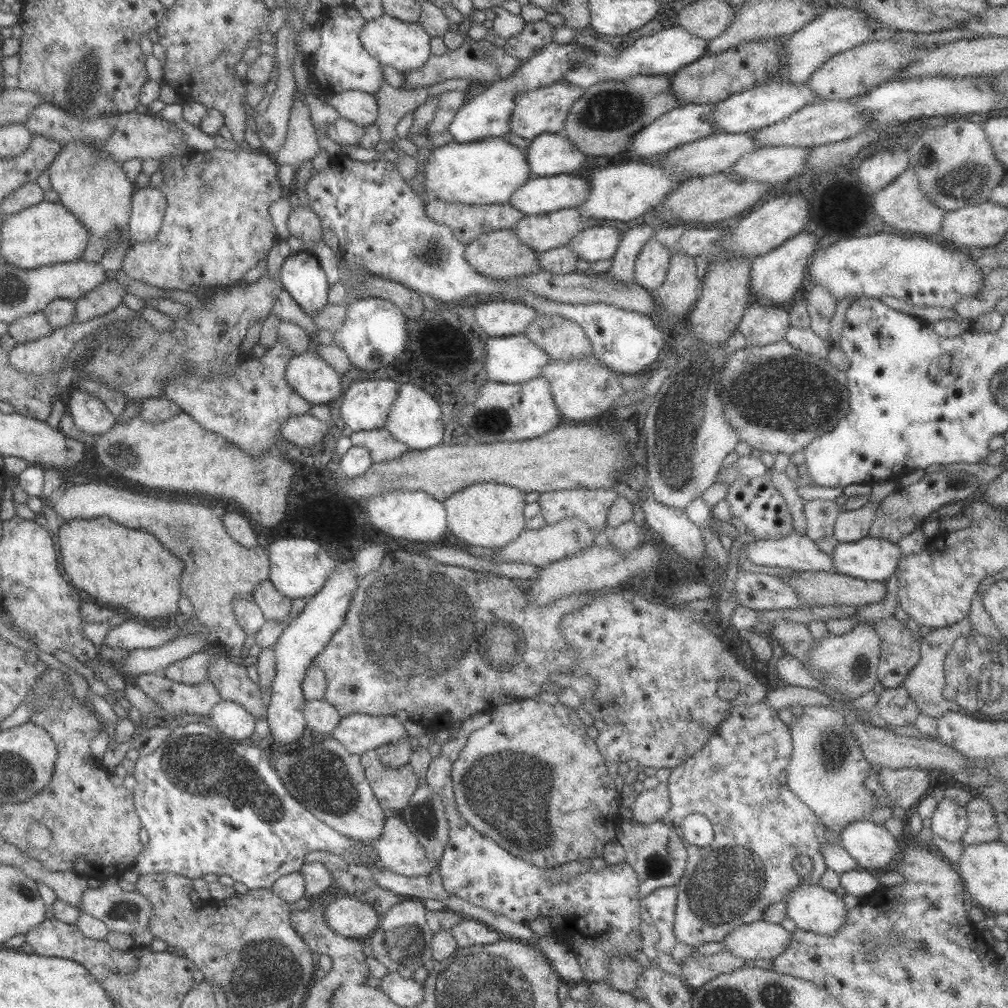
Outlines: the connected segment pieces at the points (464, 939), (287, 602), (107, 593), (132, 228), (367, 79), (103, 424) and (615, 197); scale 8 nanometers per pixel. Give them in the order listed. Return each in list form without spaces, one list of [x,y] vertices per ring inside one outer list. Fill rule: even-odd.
[[[472,918],[461,919],[450,928],[449,932],[455,939],[456,946],[461,948],[491,944],[506,937],[500,931]]]
[[[268,578],[255,585],[251,599],[268,624],[286,620],[292,606],[292,599],[279,594]]]
[[[105,515],[90,519],[67,519],[58,529],[57,544],[61,566],[69,577],[69,582],[91,594],[91,598],[95,598],[94,602],[103,602],[102,606],[130,612],[132,618],[146,623],[154,624],[166,617],[168,621],[174,619],[178,610],[177,602],[181,597],[180,574],[184,564],[181,564],[177,555],[166,550],[150,532],[125,528]]]
[[[157,187],[135,188],[128,218],[128,240],[149,243],[162,227],[167,201]]]
[[[351,4],[323,6],[315,24],[320,34],[320,45],[313,54],[306,56],[305,60],[309,79],[321,94],[361,91],[373,97],[384,83],[382,64],[369,56],[359,40],[365,21]]]
[[[78,389],[71,393],[67,402],[67,412],[76,428],[89,435],[107,432],[118,419],[101,404],[97,395]]]
[[[627,162],[619,166],[607,166],[607,168],[595,168],[589,176],[589,195],[578,206],[588,222],[596,219],[605,220],[633,220],[645,212],[649,212],[661,204],[662,200],[681,183],[681,178],[673,176],[671,172],[665,172],[663,167],[651,164],[639,164],[639,162]]]

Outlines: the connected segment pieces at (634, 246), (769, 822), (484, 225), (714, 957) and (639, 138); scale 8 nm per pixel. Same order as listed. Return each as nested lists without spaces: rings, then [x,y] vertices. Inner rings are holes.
[[[642,224],[635,228],[622,230],[619,246],[611,258],[609,273],[622,283],[634,280],[634,263],[641,247],[656,234],[655,226]]]
[[[760,700],[757,704],[739,704],[732,707],[727,713],[727,716],[720,722],[715,728],[715,731],[709,736],[705,747],[701,750],[694,752],[693,756],[690,756],[670,771],[668,776],[666,787],[668,788],[668,795],[670,798],[669,810],[665,813],[665,816],[660,820],[661,823],[667,825],[675,831],[682,838],[683,846],[688,852],[688,859],[682,878],[676,883],[677,896],[676,905],[674,908],[674,919],[672,926],[672,933],[676,942],[681,944],[687,944],[687,946],[698,947],[706,942],[720,942],[720,940],[734,928],[737,928],[744,924],[752,923],[756,920],[761,920],[764,915],[765,909],[773,903],[783,900],[784,896],[797,885],[801,884],[818,884],[820,877],[826,870],[826,866],[823,860],[823,855],[820,853],[822,844],[827,842],[825,839],[824,825],[819,822],[819,819],[814,815],[814,812],[809,812],[809,808],[805,808],[805,804],[801,804],[797,800],[797,796],[793,796],[793,792],[787,788],[787,782],[785,782],[785,766],[790,762],[790,756],[792,753],[792,741],[790,736],[790,728],[777,717],[777,711],[768,707],[768,704],[764,703],[764,700]],[[691,813],[702,814],[713,826],[713,842],[711,846],[698,847],[690,845],[685,842],[685,838],[681,834],[681,821]],[[795,856],[808,856],[812,861],[812,872],[809,872],[807,876],[799,877],[795,870],[791,867],[791,862]]]
[[[433,198],[426,202],[425,212],[437,224],[449,227],[453,236],[464,245],[485,232],[512,229],[524,215],[509,203],[468,205]]]
[[[723,950],[711,953],[709,956],[689,956],[680,966],[682,978],[685,978],[685,986],[694,990],[704,986],[718,974],[729,974],[744,966],[745,960],[727,954]]]
[[[713,103],[679,104],[676,108],[662,114],[653,123],[645,125],[644,128],[641,128],[641,131],[637,132],[637,135],[633,135],[633,139],[629,141],[629,147],[627,147],[627,154],[655,156],[655,154],[669,153],[669,151],[681,147],[683,144],[688,144],[714,134],[715,130],[713,130],[713,126],[709,124],[709,120],[705,120],[705,117],[709,114],[709,110],[713,109],[714,105]]]

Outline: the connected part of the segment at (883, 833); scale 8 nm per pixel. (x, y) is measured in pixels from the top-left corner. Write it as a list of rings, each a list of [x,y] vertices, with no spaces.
[[[863,819],[846,824],[839,832],[840,845],[859,868],[890,870],[899,850],[897,841],[884,827]]]

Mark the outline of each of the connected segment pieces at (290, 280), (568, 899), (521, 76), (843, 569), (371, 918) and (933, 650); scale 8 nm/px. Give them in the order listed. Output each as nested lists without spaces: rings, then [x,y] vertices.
[[[304,249],[291,252],[283,260],[278,276],[282,288],[309,316],[328,303],[329,285],[316,259]]]
[[[440,752],[431,759],[423,780],[432,792],[440,796],[448,824],[448,841],[436,866],[444,893],[458,896],[513,922],[527,924],[538,916],[546,916],[550,935],[562,938],[562,944],[572,941],[569,950],[580,964],[583,980],[605,981],[610,973],[610,960],[627,954],[627,948],[639,951],[642,944],[639,935],[639,906],[642,902],[635,872],[625,862],[606,863],[598,872],[589,868],[573,878],[547,884],[545,870],[553,868],[534,867],[530,862],[509,854],[462,818],[454,801],[451,771],[452,762]]]
[[[573,40],[565,44],[551,42],[542,46],[537,54],[523,60],[509,76],[488,82],[488,87],[475,93],[471,99],[462,104],[462,108],[457,110],[447,127],[453,142],[469,144],[485,138],[505,138],[510,133],[509,117],[515,107],[516,97],[559,82],[561,76],[565,76],[578,60],[583,59],[583,56],[586,56],[586,46],[574,43]]]
[[[869,535],[857,542],[839,542],[830,555],[835,573],[867,582],[885,582],[902,566],[897,543]]]
[[[339,893],[332,895],[322,915],[333,932],[351,939],[376,933],[380,918],[370,904]]]
[[[956,624],[930,630],[925,636],[922,636],[919,661],[909,670],[905,681],[902,682],[911,700],[917,705],[919,712],[925,714],[925,716],[937,719],[946,712],[962,711],[953,699],[946,700],[941,695],[941,690],[945,684],[943,675],[944,659],[948,652],[953,650],[952,647],[957,640],[957,636],[959,636],[959,627]]]

